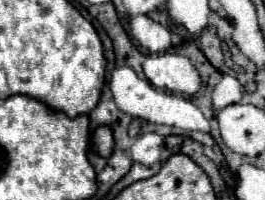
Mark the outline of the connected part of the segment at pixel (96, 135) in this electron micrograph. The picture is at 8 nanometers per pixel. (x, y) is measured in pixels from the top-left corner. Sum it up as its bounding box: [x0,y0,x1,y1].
[90,126,112,154]

